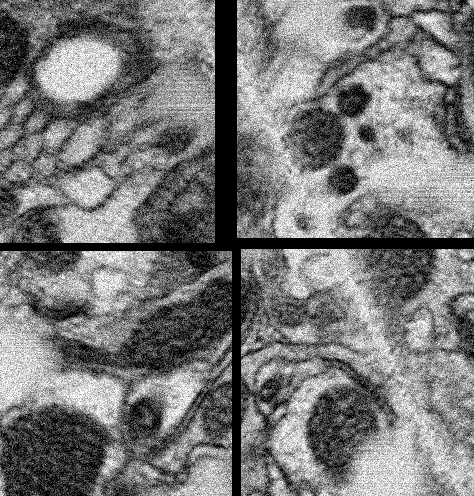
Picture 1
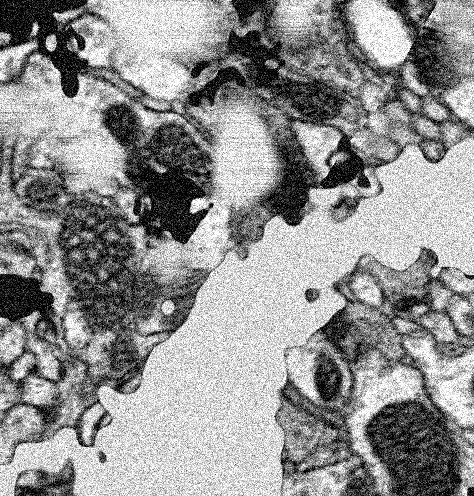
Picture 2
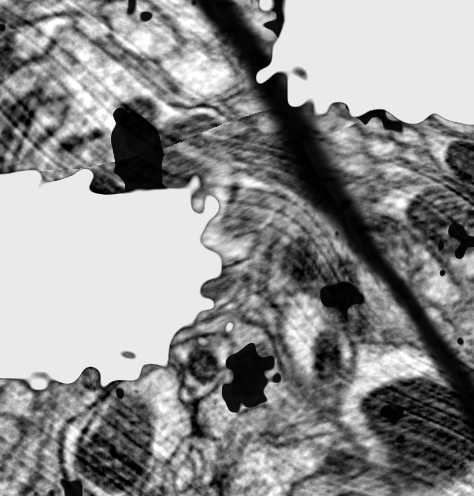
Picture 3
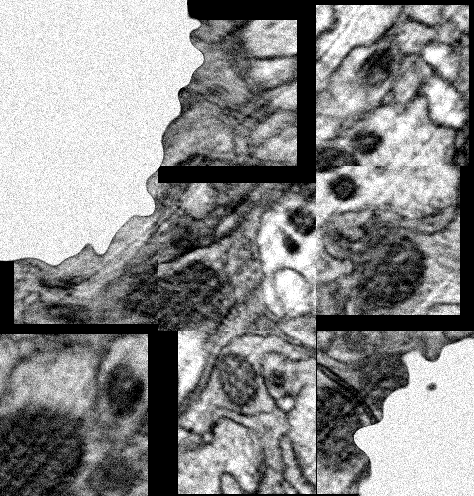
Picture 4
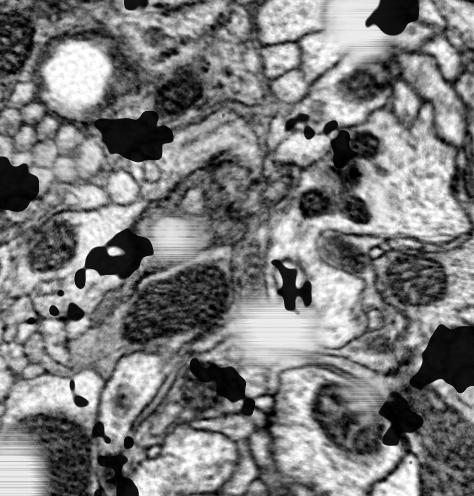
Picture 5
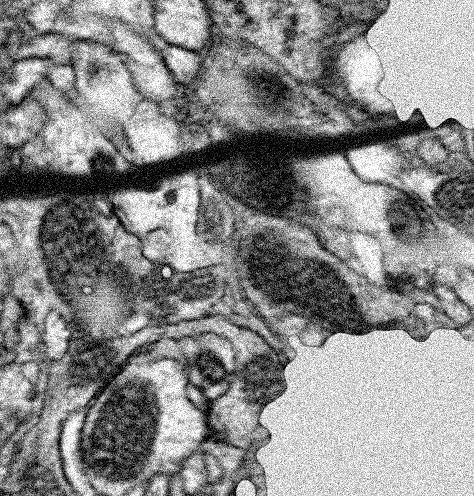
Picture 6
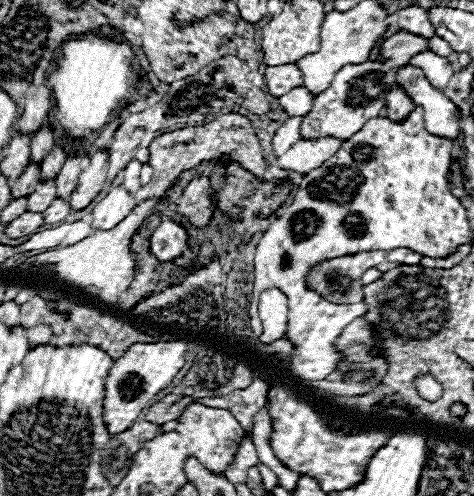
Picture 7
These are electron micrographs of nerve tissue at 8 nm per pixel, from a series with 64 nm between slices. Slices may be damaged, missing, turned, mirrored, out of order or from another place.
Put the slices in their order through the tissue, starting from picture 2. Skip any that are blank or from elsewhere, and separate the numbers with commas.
2, 3, 6, 1, 4, 7, 5

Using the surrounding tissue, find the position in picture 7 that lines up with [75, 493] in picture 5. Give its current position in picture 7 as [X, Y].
[73, 492]

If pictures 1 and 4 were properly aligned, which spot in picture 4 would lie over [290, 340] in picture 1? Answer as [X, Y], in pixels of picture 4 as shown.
[289, 338]

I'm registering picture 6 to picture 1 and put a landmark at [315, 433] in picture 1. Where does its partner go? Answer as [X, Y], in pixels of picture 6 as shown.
[152, 422]

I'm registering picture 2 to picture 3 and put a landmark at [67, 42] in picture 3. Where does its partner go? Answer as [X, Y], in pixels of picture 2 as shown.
[38, 66]

